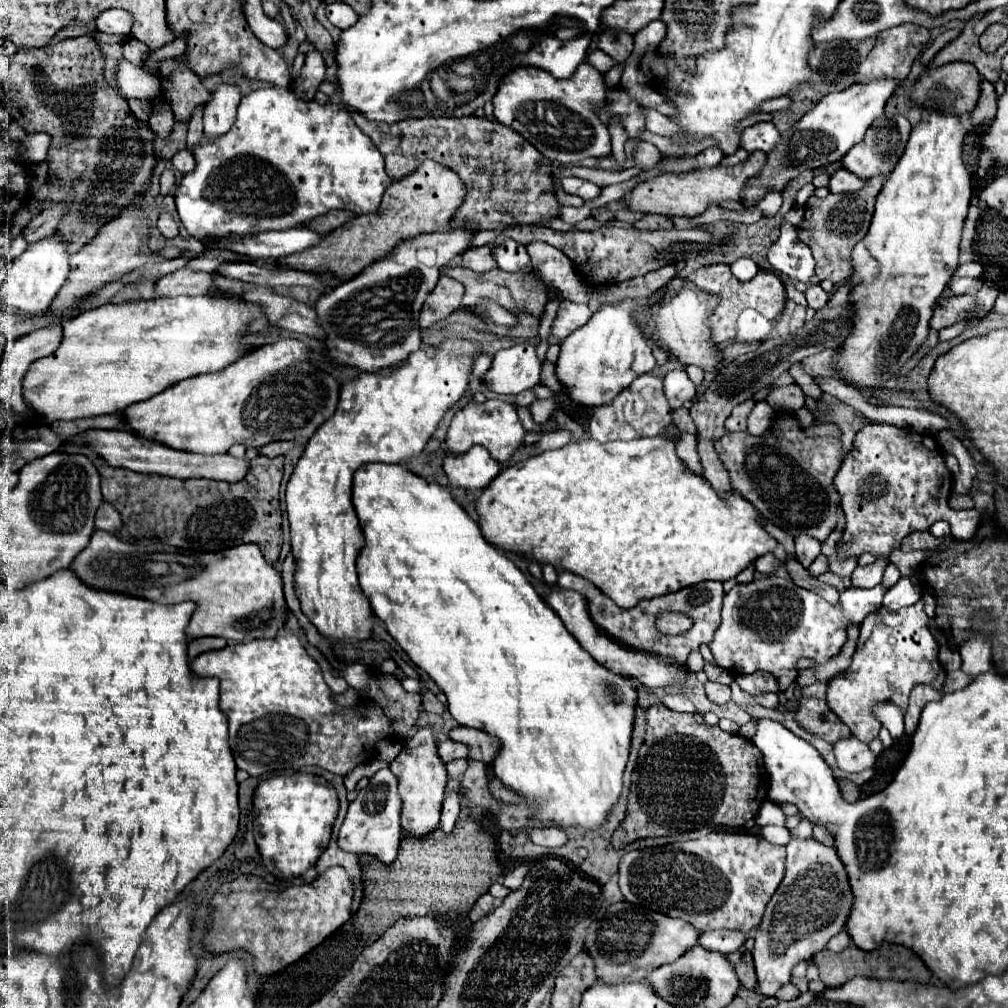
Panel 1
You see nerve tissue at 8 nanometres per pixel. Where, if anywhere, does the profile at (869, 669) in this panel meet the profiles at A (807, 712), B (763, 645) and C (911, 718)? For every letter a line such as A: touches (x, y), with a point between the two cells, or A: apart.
A: touches (839, 717)
B: touches (870, 613)
C: touches (917, 685)

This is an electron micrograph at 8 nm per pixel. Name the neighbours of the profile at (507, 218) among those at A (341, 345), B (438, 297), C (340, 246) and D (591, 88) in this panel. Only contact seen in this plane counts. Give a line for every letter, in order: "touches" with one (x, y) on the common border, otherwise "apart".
A: touches (464, 226)
B: apart
C: touches (450, 169)
D: touches (525, 140)

